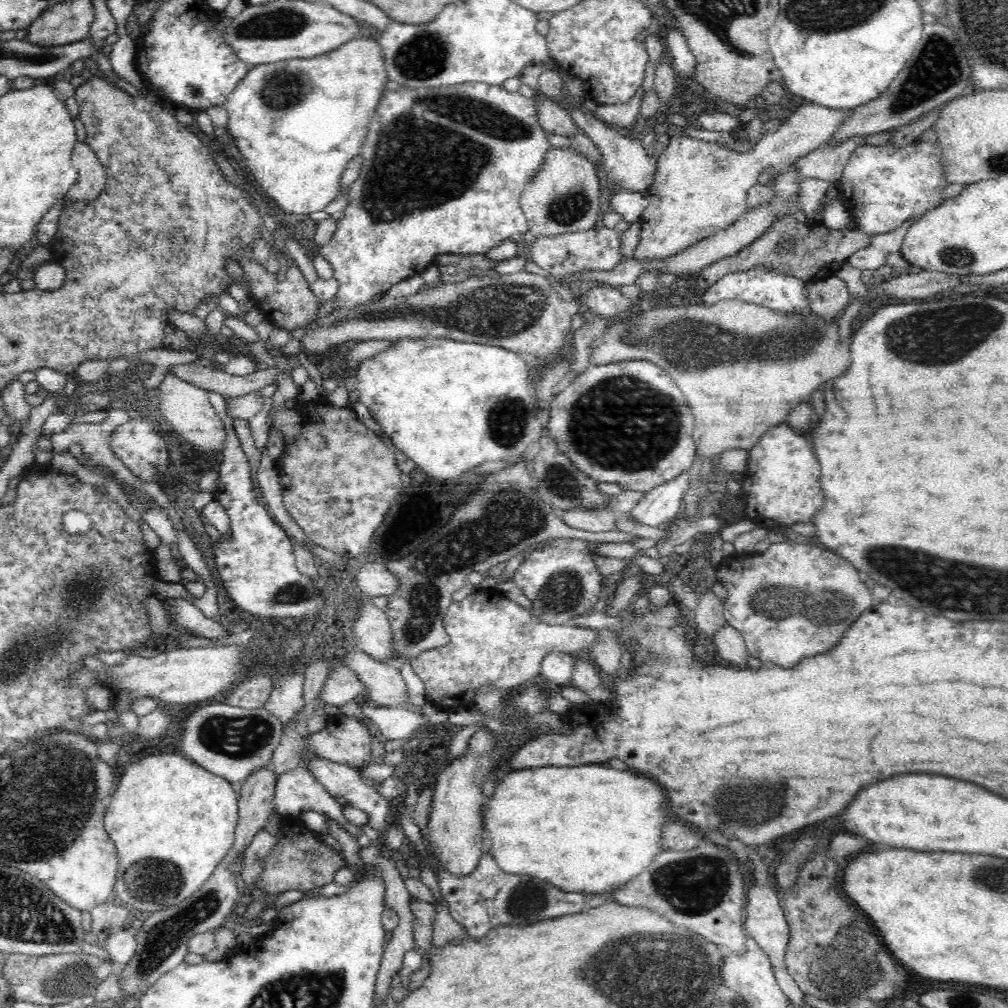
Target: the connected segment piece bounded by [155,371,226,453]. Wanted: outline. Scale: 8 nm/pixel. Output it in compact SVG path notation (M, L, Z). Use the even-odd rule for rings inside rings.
M168 371L165 378L158 386L159 401L156 408L170 424L172 430L186 440L195 452L220 452L226 446L226 427L222 423L220 416L209 402L209 394L206 390L197 388L196 385L182 381L174 373Z

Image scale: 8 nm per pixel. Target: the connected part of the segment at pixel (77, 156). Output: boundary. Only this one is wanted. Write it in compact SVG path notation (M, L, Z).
M85 140L75 144L71 163L78 170L78 178L67 192L66 202L91 201L104 190L106 169Z

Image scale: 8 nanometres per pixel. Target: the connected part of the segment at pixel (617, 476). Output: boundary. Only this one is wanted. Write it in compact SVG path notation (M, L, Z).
M631 360L616 362L616 364L592 364L586 372L579 374L568 388L555 396L544 422L546 434L552 438L556 438L560 451L562 451L564 456L570 459L580 471L586 473L588 477L596 482L616 482L618 485L622 485L622 490L626 491L640 491L646 494L649 490L655 489L663 482L689 471L696 455L696 443L693 439L694 415L692 415L690 408L686 406L686 400L682 398L682 392L680 392L680 388L674 384L674 380L672 380L660 366L656 366L650 361Z

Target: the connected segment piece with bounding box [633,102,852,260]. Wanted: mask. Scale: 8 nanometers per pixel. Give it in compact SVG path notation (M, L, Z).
M806 102L774 132L753 143L746 153L738 153L713 141L672 134L668 146L657 157L654 180L643 193L648 204L638 222L640 242L633 250L633 258L667 260L677 256L686 246L692 246L718 230L726 230L746 212L748 192L768 166L779 168L826 145L850 114L852 109L830 109Z

